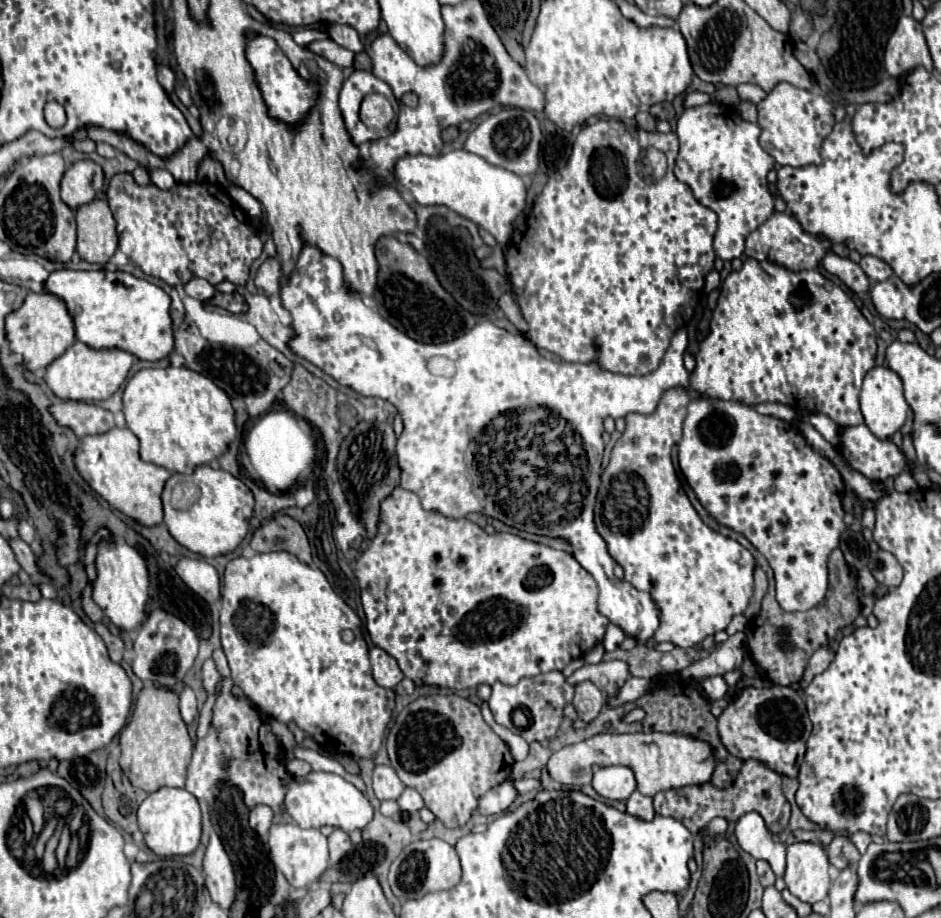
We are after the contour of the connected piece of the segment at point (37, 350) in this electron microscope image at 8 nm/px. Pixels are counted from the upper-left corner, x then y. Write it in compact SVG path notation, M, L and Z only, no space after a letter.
M28 293L22 307L6 317L6 337L10 341L10 351L24 357L24 367L36 371L50 365L60 357L74 341L74 321L66 309L66 303L54 293Z

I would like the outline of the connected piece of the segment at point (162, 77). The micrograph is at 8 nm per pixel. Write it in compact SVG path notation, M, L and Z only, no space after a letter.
M164 65L158 67L158 81L160 81L160 85L164 87L166 93L174 91L174 73L168 67L164 67Z

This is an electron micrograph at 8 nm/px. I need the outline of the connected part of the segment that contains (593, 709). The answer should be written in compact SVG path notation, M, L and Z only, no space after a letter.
M584 681L584 683L576 685L576 695L574 695L572 703L574 703L580 719L590 723L598 717L602 705L604 705L604 697L602 697L602 691L594 683Z

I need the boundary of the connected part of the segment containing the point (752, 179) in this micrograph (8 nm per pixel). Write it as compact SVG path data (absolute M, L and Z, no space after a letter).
M722 103L688 107L678 119L680 153L674 165L678 181L686 183L694 197L718 215L714 251L722 261L740 257L746 237L774 213L774 199L768 193L766 175L774 167L760 143L760 127L744 121L738 111Z

